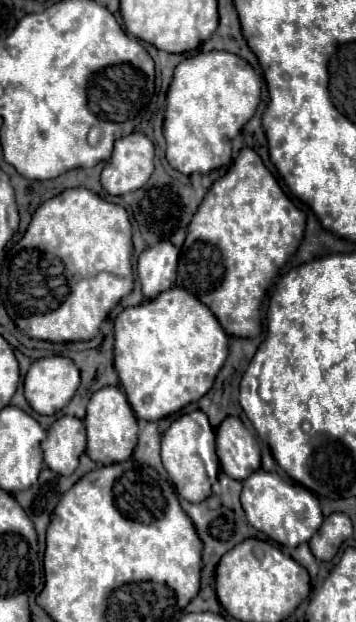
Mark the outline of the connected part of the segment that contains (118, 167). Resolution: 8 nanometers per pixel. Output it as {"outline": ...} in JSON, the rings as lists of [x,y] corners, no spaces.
{"outline":[[[132,133],[114,143],[114,153],[102,169],[102,187],[110,195],[124,195],[146,185],[154,171],[154,145],[144,133]]]}

